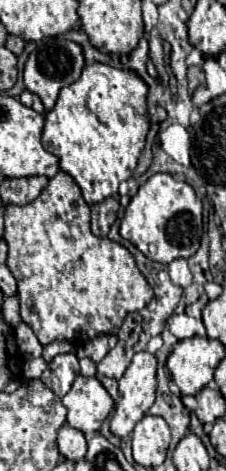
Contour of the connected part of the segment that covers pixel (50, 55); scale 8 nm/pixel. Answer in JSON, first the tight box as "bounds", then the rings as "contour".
{"bounds":[24,37,84,111],"contour":[[[50,37],[50,39],[38,41],[36,49],[28,55],[28,61],[24,65],[24,85],[28,91],[36,93],[42,99],[48,111],[50,107],[54,107],[60,89],[72,85],[80,77],[82,67],[84,67],[84,51],[78,43],[68,41],[64,37]]]}

